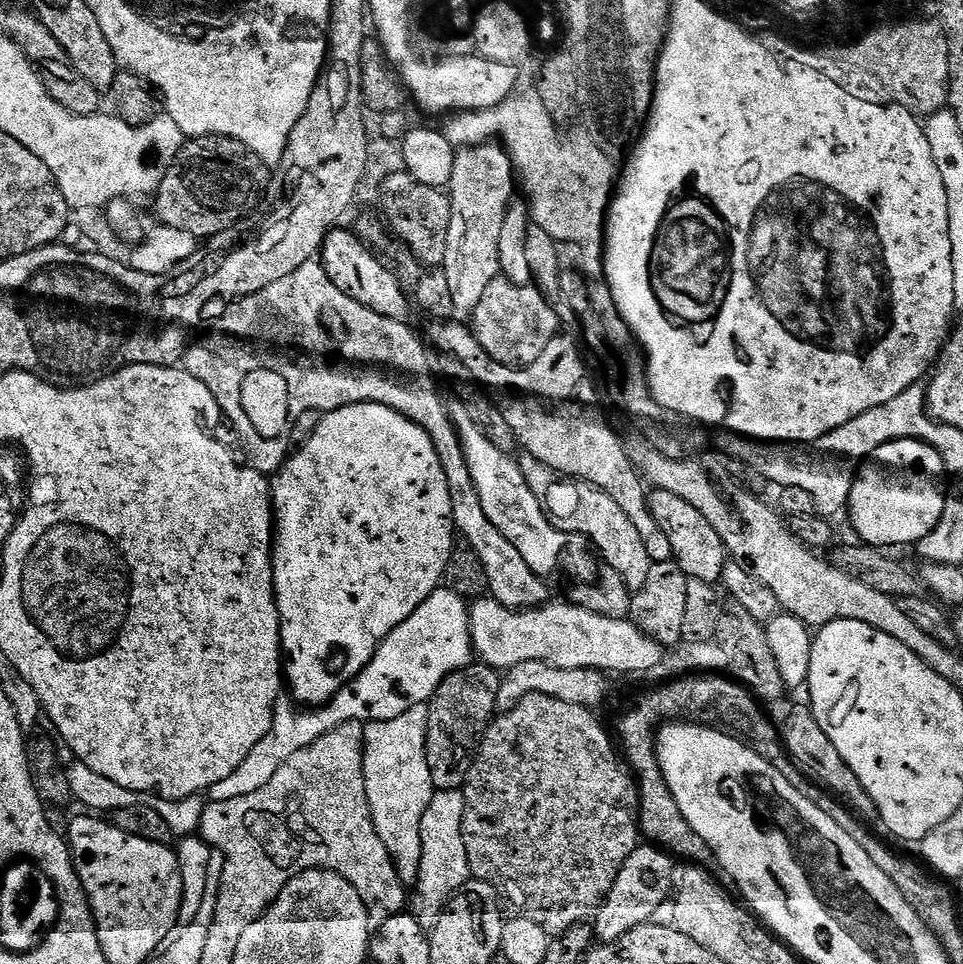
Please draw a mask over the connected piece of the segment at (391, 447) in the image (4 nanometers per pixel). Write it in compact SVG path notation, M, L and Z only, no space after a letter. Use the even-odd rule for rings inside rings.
M347 404L344 408L321 415L314 434L310 434L307 442L299 445L285 460L279 472L275 473L270 491L274 509L272 587L276 590L276 609L280 615L280 642L287 660L286 684L287 687L288 684L292 687L291 695L301 705L323 706L340 693L341 688L351 685L356 675L376 657L384 639L399 624L406 622L406 618L410 618L410 614L414 614L414 610L422 606L422 602L426 602L426 598L435 588L441 587L446 562L450 562L450 554L454 550L450 486L446 486L446 474L440 455L426 430L410 422L410 418L381 404Z

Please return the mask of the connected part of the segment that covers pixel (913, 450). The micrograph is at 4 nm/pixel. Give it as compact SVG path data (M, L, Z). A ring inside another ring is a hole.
M895 440L877 450L874 459L859 469L852 482L852 493L848 499L847 511L852 512L852 528L865 545L881 550L892 550L895 544L919 544L942 518L946 488L940 485L940 479L946 476L946 469L938 450L934 450L921 440Z

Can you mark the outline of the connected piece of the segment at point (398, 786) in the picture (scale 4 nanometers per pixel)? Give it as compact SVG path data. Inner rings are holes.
M428 704L414 706L398 718L364 724L364 777L374 830L378 830L378 838L382 838L382 846L386 846L405 886L415 885L422 866L422 814L434 795L426 762L427 733Z

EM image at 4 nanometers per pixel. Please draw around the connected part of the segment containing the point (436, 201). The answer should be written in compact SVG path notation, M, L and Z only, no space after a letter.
M406 170L390 174L378 184L378 190L380 190L380 202L387 227L392 227L398 237L408 242L413 256L424 265L422 267L441 267L446 256L446 236L450 227L449 195L439 188L418 182Z

